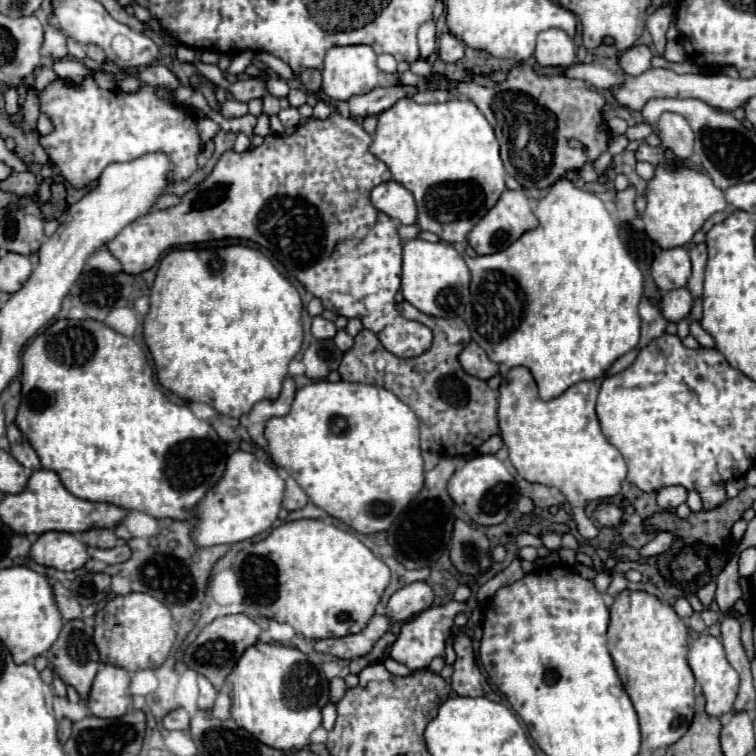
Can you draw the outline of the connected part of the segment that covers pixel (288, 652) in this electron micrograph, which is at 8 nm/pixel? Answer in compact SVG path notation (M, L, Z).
M279 643L251 645L237 669L229 675L231 685L231 717L253 733L261 743L273 749L303 749L311 741L311 733L321 725L321 705L327 705L329 681L319 665L313 665L305 653Z

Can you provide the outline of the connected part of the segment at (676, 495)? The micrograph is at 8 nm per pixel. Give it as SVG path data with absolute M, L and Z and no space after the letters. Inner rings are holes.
M665 487L657 491L657 503L663 509L675 509L681 503L685 503L687 499L687 491L683 487Z

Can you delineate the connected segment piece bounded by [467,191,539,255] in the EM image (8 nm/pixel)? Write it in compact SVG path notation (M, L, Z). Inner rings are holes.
M505 191L497 205L471 229L469 233L469 245L477 251L477 255L489 255L497 253L501 249L507 249L513 241L517 241L525 231L531 231L537 227L537 217L533 215L529 207L529 199L523 191Z

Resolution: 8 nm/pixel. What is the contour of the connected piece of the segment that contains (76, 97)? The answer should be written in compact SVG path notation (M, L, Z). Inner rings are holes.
M149 65L139 73L117 73L115 75L117 85L129 75L137 77L141 81L141 87L133 93L125 93L119 87L101 89L95 83L93 71L89 71L89 75L79 83L75 83L71 79L55 79L43 91L37 93L41 113L49 115L51 123L53 123L53 131L49 135L41 137L41 145L49 153L51 161L57 165L57 173L75 189L83 189L89 183L97 181L107 165L121 163L121 161L133 161L147 153L165 153L169 157L169 161L173 163L173 171L169 177L173 181L189 179L197 171L197 155L203 149L203 141L197 131L197 115L193 113L193 109L179 105L179 101L173 97L173 93L181 87L179 77L165 65ZM155 89L167 89L169 97L155 95Z

